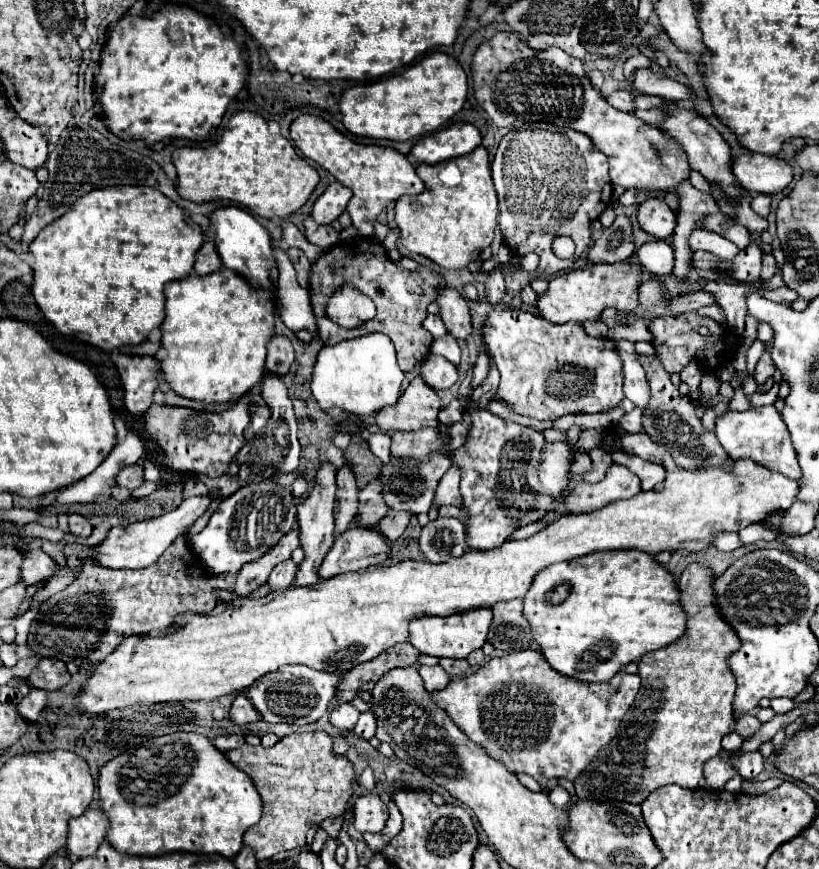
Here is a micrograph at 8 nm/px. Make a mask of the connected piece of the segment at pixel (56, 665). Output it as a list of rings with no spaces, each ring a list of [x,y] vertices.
[[[43,658],[41,664],[29,676],[29,682],[35,688],[59,690],[61,686],[65,686],[69,682],[69,678],[71,678],[71,674],[69,674],[69,670],[67,670],[67,666],[65,666],[63,660]]]

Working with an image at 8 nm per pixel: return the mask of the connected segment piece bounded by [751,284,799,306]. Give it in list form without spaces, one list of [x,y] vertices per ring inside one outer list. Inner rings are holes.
[[[751,284],[751,286],[759,288],[765,298],[769,298],[769,300],[773,300],[773,302],[779,302],[779,304],[783,304],[783,306],[791,306],[795,300],[799,300],[799,294],[797,294],[795,290],[789,290],[787,286],[777,288],[777,290],[771,290],[771,292],[765,292],[761,284]]]

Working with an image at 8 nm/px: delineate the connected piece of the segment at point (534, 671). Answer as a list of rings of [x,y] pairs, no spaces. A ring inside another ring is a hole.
[[[521,650],[489,660],[475,674],[455,678],[453,684],[433,692],[431,696],[435,704],[443,708],[475,744],[481,744],[489,752],[489,756],[503,760],[511,772],[533,776],[545,788],[547,780],[551,778],[575,780],[599,754],[599,750],[611,744],[621,728],[623,716],[635,700],[639,684],[639,676],[627,674],[625,670],[619,670],[611,682],[581,682],[553,670],[543,652]]]

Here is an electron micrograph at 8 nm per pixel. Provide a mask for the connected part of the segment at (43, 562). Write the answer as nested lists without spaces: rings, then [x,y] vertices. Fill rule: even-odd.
[[[37,548],[37,550],[25,552],[23,566],[21,566],[21,578],[27,584],[37,584],[45,578],[51,578],[59,570],[61,568],[53,566],[53,558],[49,554],[45,554],[41,548]]]

